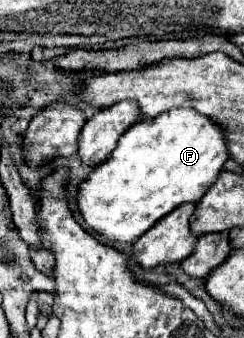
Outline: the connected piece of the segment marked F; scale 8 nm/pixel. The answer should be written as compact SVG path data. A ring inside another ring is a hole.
M175 108L159 114L157 118L141 120L133 124L125 134L121 134L111 156L105 162L97 164L91 174L79 184L75 196L77 208L97 234L103 234L109 240L117 242L135 242L173 208L187 202L197 202L215 184L227 158L227 140L217 124L209 122L207 116L201 116L193 108Z

